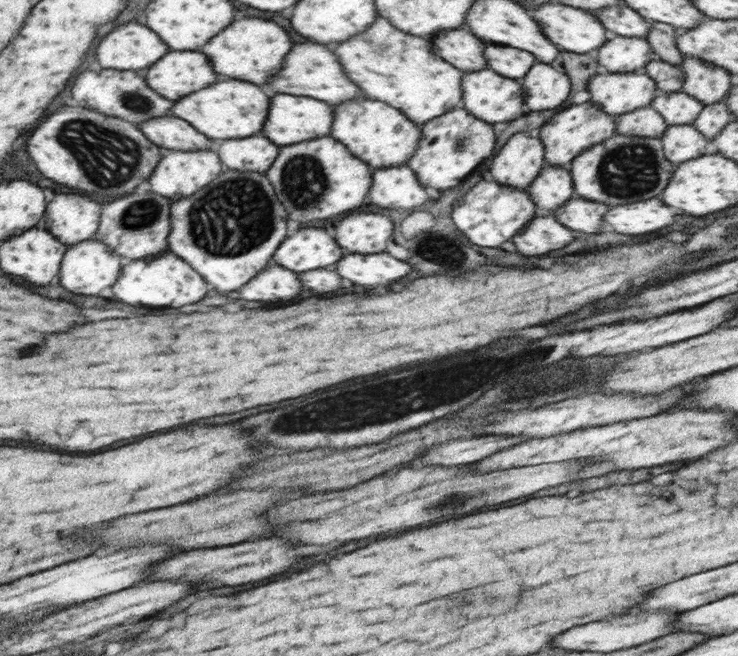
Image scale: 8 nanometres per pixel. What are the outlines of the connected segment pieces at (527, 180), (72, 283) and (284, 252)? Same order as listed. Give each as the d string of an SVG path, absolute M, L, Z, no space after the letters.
M513 134L510 140L488 162L490 172L502 184L527 190L544 170L545 145L536 134Z
M95 238L85 240L76 246L70 246L66 255L66 264L62 266L62 284L72 292L92 292L86 296L100 296L104 288L112 288L118 284L128 260L115 251L105 241Z
M302 228L294 236L286 238L286 244L278 248L278 256L274 256L274 262L294 272L306 272L332 266L342 256L342 248L324 230Z

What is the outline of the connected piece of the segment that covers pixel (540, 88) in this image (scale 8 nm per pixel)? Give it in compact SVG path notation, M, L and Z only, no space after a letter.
M536 64L534 72L530 72L530 76L526 76L526 80L522 80L522 84L526 84L526 92L530 92L530 96L526 96L526 104L532 110L558 110L558 106L563 106L562 102L566 102L568 94L570 94L569 75L564 72L554 70L548 64Z

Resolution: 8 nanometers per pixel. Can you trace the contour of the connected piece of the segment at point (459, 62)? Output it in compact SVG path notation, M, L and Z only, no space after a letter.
M464 30L442 31L432 38L431 43L438 56L450 60L454 68L462 72L478 72L484 70L484 44L471 32Z

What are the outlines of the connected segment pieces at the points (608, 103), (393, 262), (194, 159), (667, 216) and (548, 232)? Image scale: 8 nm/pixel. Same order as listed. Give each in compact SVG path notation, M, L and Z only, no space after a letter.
M642 71L597 74L589 80L587 91L594 105L613 116L650 106L659 92L653 77Z
M350 254L342 258L342 264L338 264L336 272L358 286L374 288L374 286L388 286L392 282L398 282L400 278L412 272L412 266L392 258L390 254L376 254L376 256Z
M166 148L156 176L149 180L151 190L174 198L174 201L190 198L222 174L222 164L218 158L220 153L216 154L216 150L182 152Z
M650 198L646 202L610 207L606 222L620 234L638 236L670 226L674 222L674 216L676 214L670 206L660 202L658 198Z
M552 214L532 219L530 228L518 240L514 240L516 248L524 256L540 256L550 250L558 250L568 246L574 240L574 232L562 226Z

